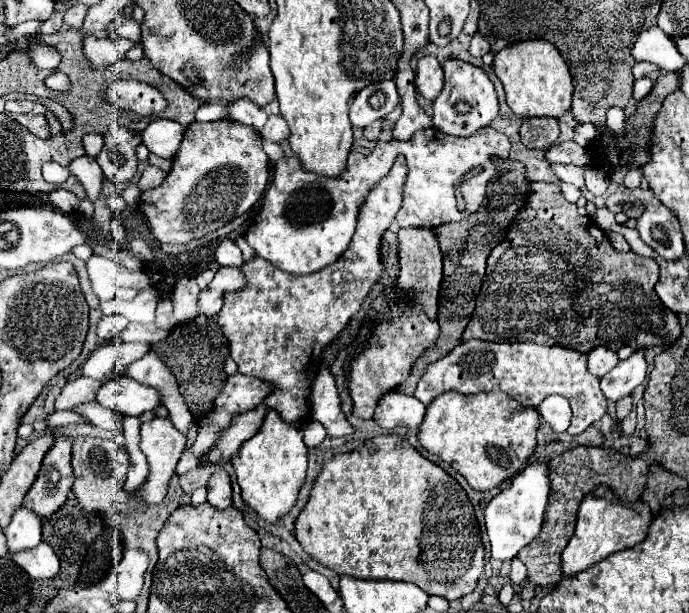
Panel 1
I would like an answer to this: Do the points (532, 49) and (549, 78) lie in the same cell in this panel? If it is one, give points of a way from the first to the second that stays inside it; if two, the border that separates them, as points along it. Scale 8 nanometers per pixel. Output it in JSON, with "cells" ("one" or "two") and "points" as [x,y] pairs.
{"cells":"one","points":[[540,72],[549,76]]}

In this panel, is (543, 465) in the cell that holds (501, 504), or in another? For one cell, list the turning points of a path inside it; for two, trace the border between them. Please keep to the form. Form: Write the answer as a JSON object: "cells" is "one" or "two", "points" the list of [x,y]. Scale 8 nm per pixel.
{"cells":"one","points":[[512,494]]}

